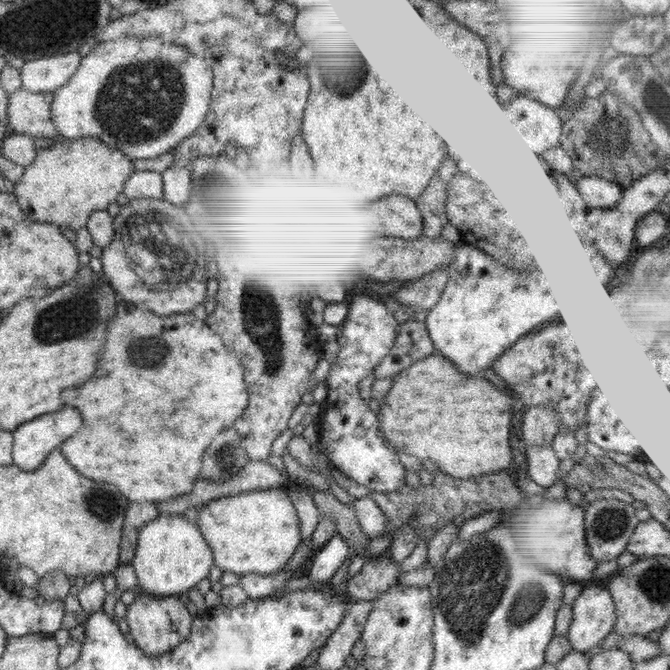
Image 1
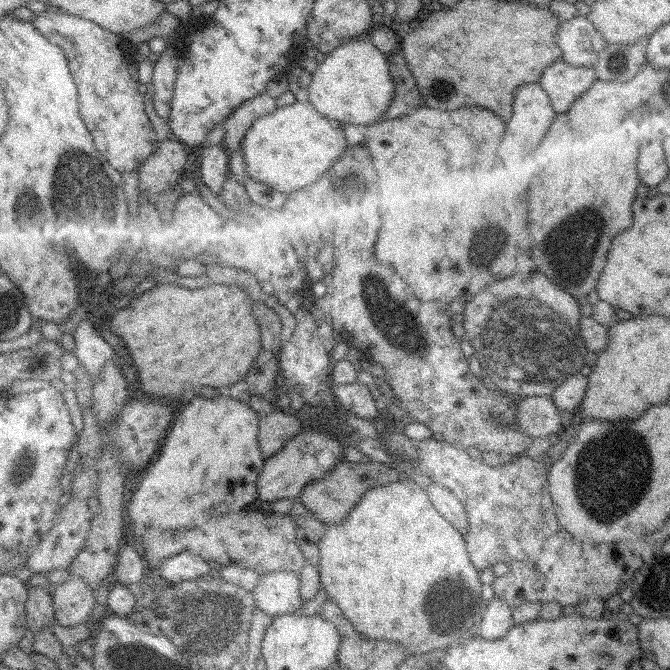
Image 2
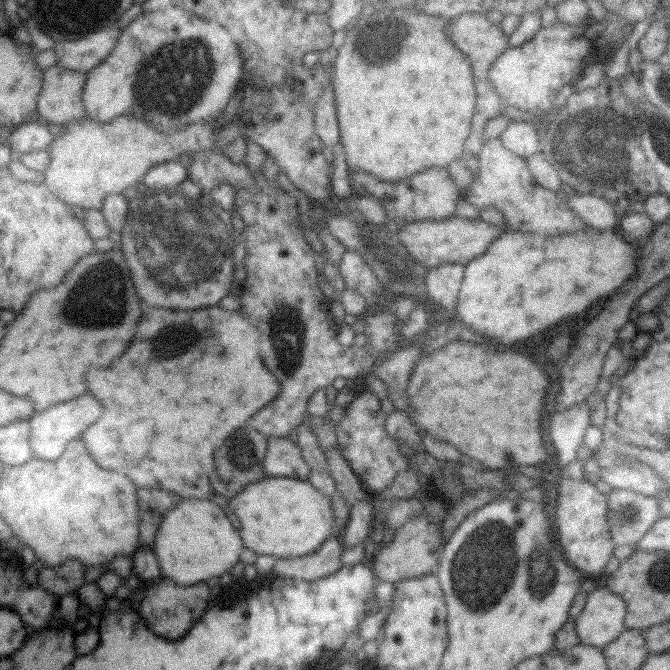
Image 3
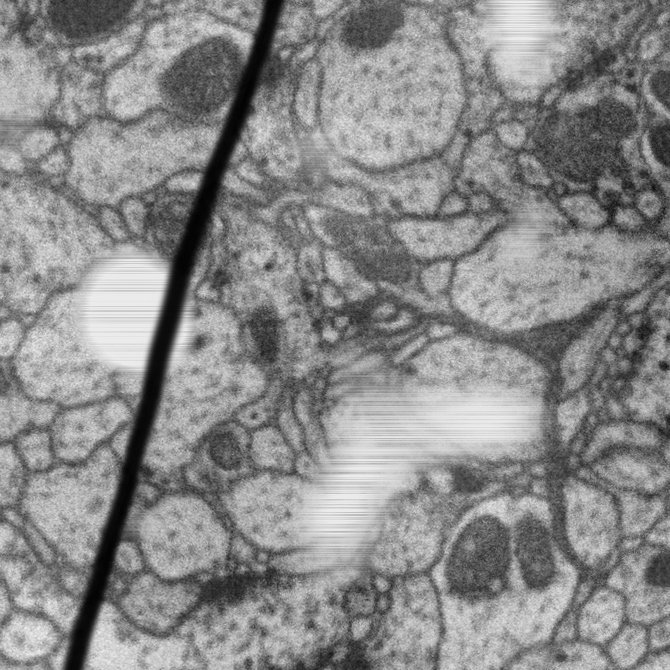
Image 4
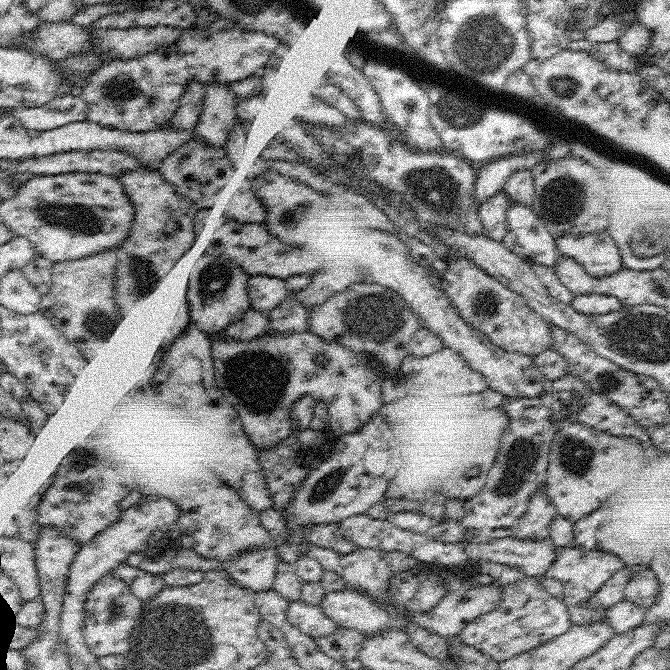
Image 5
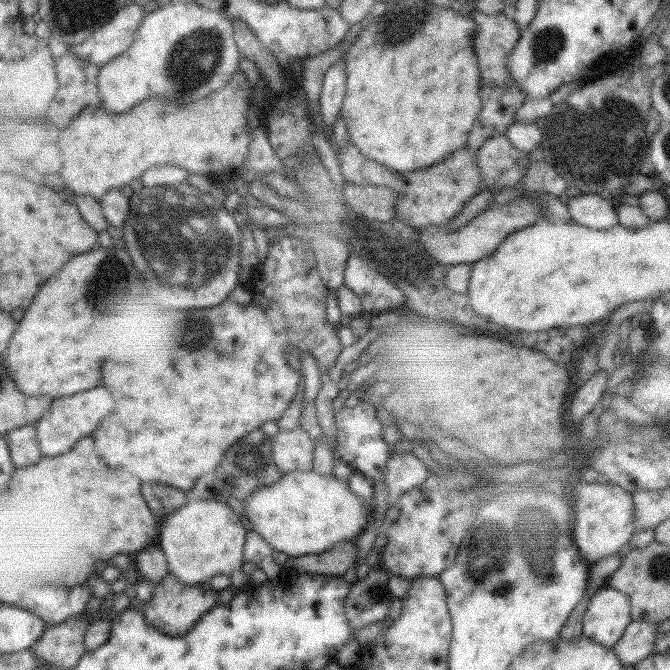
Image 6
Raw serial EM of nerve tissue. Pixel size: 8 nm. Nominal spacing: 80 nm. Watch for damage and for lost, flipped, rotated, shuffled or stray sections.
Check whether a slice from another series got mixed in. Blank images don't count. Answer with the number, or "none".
5

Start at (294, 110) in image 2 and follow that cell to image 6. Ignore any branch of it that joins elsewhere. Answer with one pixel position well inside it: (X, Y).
(308, 512)

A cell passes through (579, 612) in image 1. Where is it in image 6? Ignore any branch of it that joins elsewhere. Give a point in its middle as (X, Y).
(609, 615)

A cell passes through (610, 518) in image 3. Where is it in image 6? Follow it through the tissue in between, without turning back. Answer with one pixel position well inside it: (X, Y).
(651, 508)

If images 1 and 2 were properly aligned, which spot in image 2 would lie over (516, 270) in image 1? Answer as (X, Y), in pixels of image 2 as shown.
(204, 499)

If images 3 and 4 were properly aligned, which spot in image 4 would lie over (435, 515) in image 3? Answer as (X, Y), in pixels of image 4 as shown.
(426, 512)

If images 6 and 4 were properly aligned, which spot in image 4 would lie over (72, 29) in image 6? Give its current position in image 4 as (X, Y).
(81, 32)

